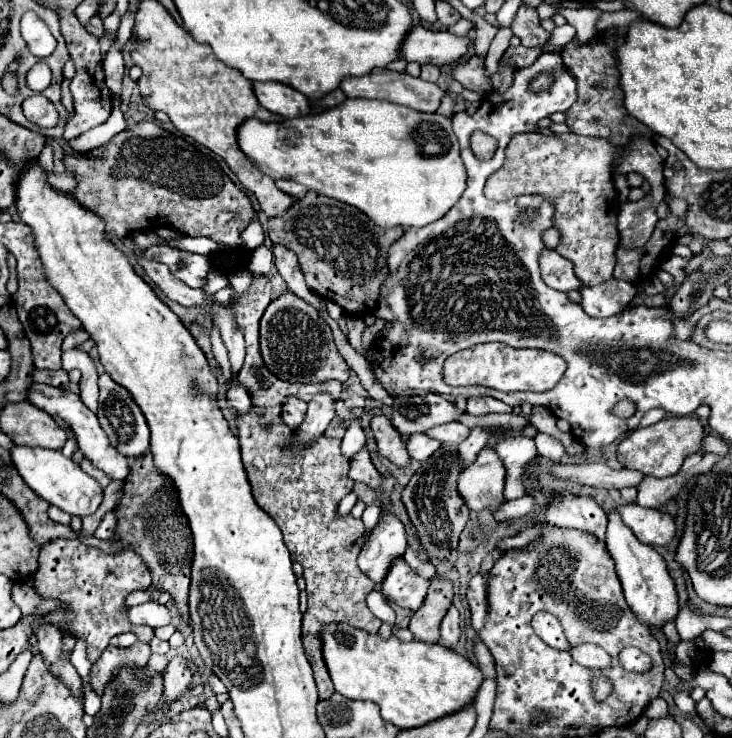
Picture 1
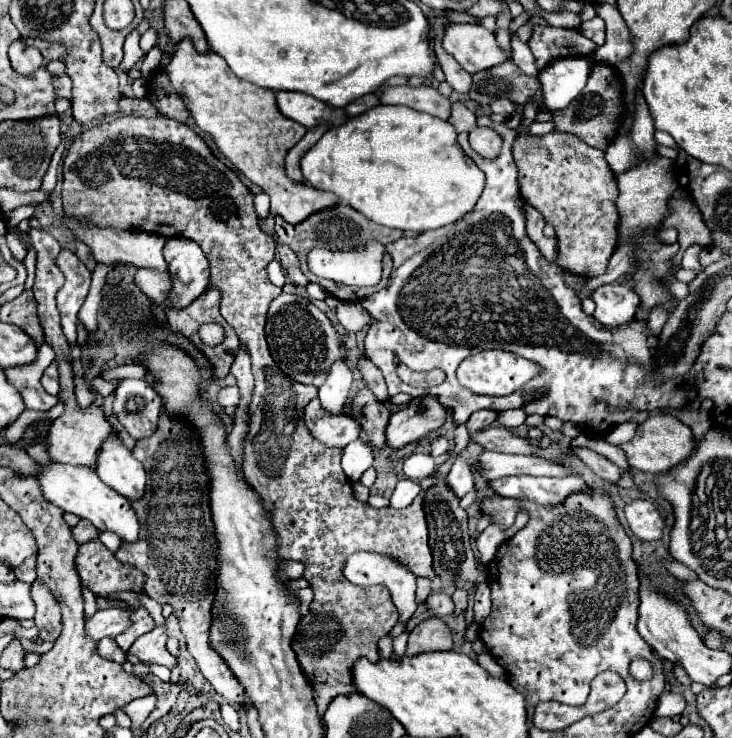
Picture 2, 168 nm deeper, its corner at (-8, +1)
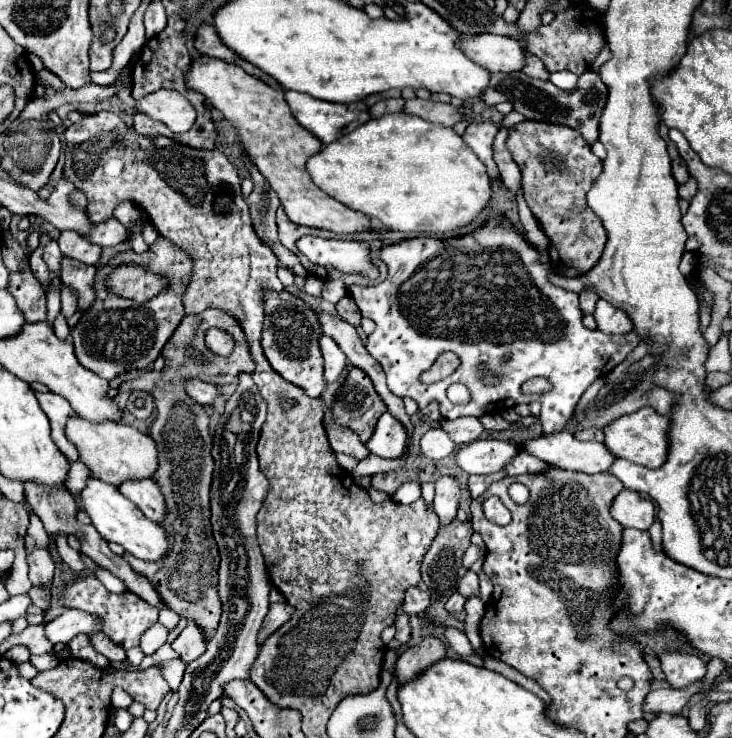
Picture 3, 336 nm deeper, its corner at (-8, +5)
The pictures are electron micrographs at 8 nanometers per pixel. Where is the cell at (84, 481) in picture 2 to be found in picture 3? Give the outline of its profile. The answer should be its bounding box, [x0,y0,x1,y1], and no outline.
[77,476,167,560]

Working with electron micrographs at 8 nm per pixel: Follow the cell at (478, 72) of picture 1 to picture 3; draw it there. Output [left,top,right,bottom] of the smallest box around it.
[481,70,607,144]

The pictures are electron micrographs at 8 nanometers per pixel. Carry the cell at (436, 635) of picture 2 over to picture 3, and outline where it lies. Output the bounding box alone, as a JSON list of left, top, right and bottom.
[397,636,445,682]

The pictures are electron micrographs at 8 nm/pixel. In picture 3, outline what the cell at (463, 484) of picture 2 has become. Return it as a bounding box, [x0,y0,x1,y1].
[433,476,461,524]

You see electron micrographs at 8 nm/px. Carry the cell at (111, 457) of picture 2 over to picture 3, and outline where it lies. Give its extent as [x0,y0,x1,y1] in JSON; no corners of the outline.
[117,480,165,522]

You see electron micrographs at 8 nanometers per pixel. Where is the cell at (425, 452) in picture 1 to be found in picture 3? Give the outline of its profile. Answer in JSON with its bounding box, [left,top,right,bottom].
[421,428,455,460]

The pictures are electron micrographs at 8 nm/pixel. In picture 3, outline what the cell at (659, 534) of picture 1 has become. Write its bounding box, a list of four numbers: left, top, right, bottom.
[611,488,655,530]

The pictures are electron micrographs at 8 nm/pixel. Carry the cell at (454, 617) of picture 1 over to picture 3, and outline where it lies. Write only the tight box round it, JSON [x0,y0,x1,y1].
[457,570,479,598]

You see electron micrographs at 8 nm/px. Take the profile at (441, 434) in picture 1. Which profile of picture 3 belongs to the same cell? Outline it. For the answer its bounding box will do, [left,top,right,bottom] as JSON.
[519,430,615,474]

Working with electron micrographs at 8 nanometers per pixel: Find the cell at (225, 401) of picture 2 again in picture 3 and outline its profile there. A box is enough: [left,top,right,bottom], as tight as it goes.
[185,380,219,404]

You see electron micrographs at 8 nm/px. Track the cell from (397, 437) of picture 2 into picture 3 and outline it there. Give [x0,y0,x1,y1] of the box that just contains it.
[367,412,409,458]

